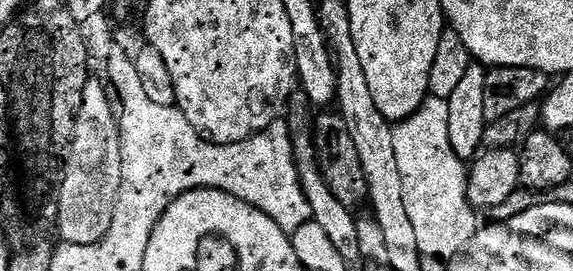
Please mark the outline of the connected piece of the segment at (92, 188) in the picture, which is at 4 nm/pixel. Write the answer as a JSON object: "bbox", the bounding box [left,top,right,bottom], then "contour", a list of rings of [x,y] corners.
{"bbox":[54,76,122,246],"contour":[[[96,76],[89,77],[82,92],[82,104],[76,111],[76,127],[62,163],[60,189],[56,200],[54,225],[64,244],[89,246],[100,242],[114,220],[114,204],[122,176],[120,128],[110,90]]]}

